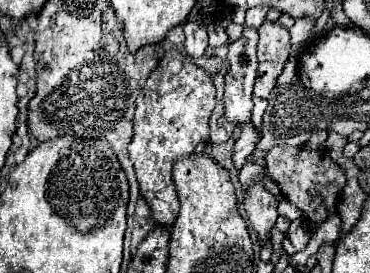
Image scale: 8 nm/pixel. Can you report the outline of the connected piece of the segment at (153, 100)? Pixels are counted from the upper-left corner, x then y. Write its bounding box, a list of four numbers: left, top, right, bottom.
[129,50,215,226]

